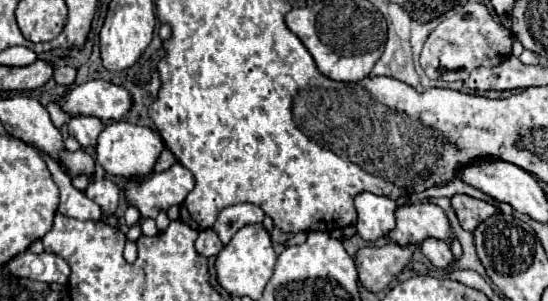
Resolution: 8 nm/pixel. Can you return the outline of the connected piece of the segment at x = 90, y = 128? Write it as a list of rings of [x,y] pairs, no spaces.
[[[72,117],[68,121],[68,135],[80,141],[82,147],[96,141],[102,129],[104,129],[104,123],[98,117]]]

